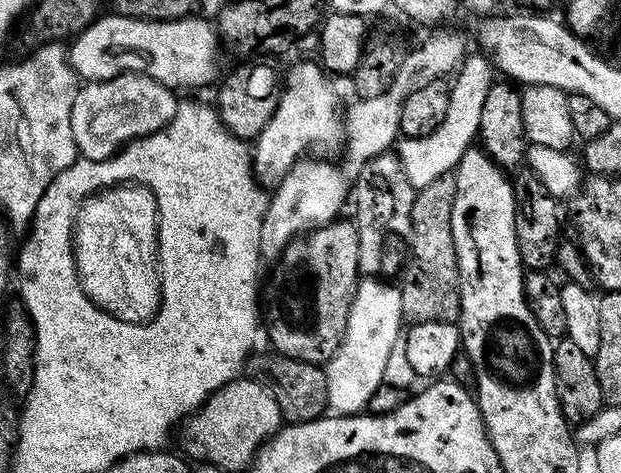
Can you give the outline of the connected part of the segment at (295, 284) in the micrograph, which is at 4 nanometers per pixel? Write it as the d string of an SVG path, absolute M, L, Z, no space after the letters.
M344 218L336 219L334 222L321 225L318 228L312 228L302 238L295 238L282 252L282 256L277 261L279 267L279 280L283 283L283 293L280 296L275 296L271 300L271 309L266 309L265 312L265 336L271 339L271 344L276 353L281 356L288 356L294 360L304 360L306 364L317 364L320 366L326 365L327 361L341 346L343 335L347 329L349 322L349 314L351 313L351 303L355 297L355 292L359 288L359 281L361 273L359 271L359 235L355 229L354 223L350 219L343 220Z

